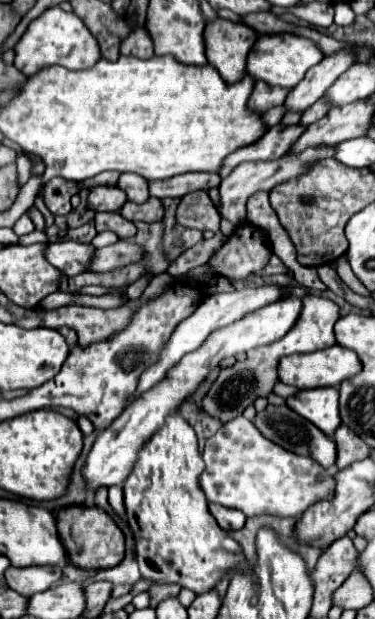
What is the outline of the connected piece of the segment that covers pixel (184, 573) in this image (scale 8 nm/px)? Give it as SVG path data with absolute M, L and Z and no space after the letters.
M176 413L166 419L166 425L142 447L140 457L128 479L124 481L124 505L128 515L128 525L136 539L136 561L142 579L154 581L156 585L178 583L182 589L190 589L196 595L216 589L216 583L228 571L250 571L250 565L236 541L218 527L208 511L204 491L200 487L200 475L204 471L204 461L198 451L194 429Z

